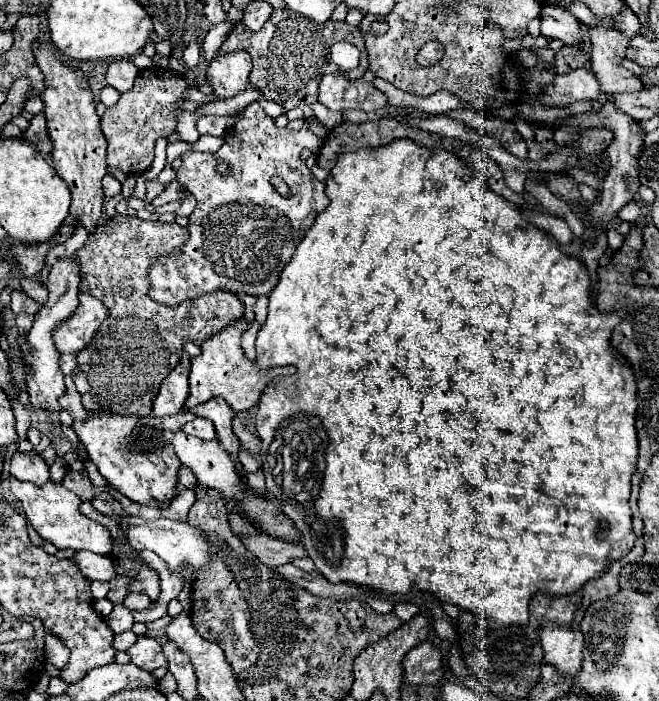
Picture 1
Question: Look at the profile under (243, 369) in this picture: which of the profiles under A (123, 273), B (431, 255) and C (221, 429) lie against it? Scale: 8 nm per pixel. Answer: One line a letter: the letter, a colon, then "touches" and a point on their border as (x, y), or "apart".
A: touches (221, 330)
B: touches (276, 377)
C: touches (215, 398)

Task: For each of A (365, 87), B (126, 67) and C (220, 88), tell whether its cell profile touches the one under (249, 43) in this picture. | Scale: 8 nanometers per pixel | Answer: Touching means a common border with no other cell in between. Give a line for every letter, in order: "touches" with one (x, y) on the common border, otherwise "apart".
A: touches (322, 77)
B: apart
C: touches (246, 54)

